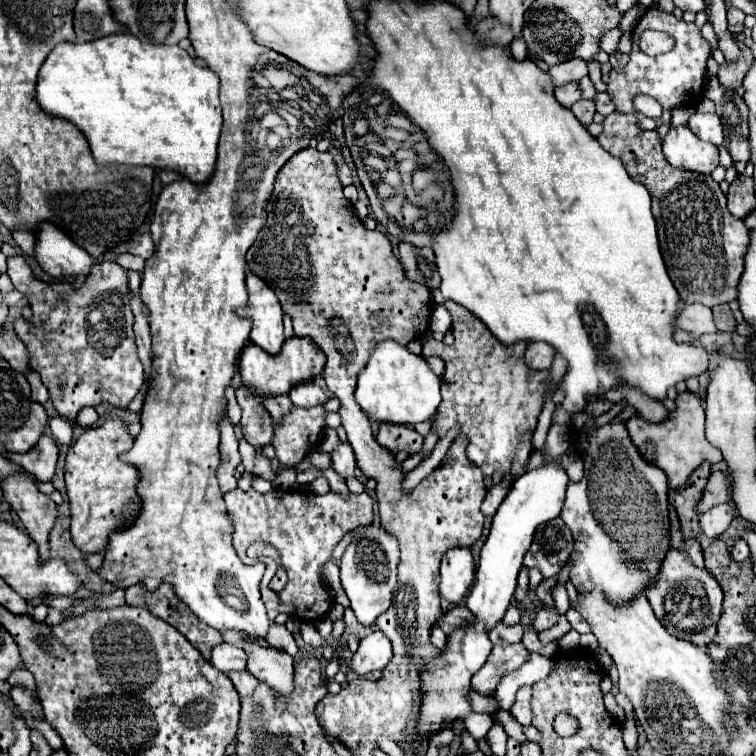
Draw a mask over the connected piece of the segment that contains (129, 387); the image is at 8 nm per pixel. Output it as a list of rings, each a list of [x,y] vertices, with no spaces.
[[[11,256],[7,264],[13,286],[27,296],[33,310],[33,322],[17,320],[15,332],[27,346],[33,360],[31,366],[47,386],[55,410],[73,422],[85,406],[109,402],[127,408],[145,382],[133,338],[127,270],[117,262],[99,262],[93,266],[85,284],[73,290],[69,282],[45,284],[35,280],[23,256]]]

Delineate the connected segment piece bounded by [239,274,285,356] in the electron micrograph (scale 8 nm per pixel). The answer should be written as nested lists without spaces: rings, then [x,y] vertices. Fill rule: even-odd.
[[[247,274],[247,292],[249,304],[239,310],[245,312],[253,320],[251,342],[265,350],[267,354],[275,356],[281,352],[283,346],[283,310],[279,308],[279,300],[271,288],[257,276]]]

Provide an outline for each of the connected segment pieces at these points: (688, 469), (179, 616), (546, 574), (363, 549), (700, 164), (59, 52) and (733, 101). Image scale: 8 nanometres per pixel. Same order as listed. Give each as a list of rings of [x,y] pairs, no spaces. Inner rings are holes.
[[[683,392],[677,396],[675,404],[677,404],[677,410],[661,424],[649,424],[637,416],[627,420],[627,432],[631,442],[635,444],[635,448],[639,450],[645,462],[661,468],[667,474],[671,490],[681,488],[691,476],[691,472],[699,468],[703,462],[709,460],[711,464],[715,464],[723,460],[721,452],[715,446],[711,446],[705,438],[705,410],[701,406],[699,396],[691,392]]]
[[[163,582],[163,584],[159,584],[155,590],[147,590],[147,588],[143,588],[143,584],[133,584],[133,586],[129,586],[129,588],[125,588],[125,600],[127,600],[127,604],[131,604],[131,606],[141,606],[141,608],[147,608],[149,612],[153,612],[157,618],[161,618],[161,620],[165,620],[165,622],[169,622],[171,626],[175,626],[199,652],[201,652],[201,656],[205,658],[205,660],[209,660],[211,658],[211,650],[215,648],[215,646],[219,646],[219,644],[223,644],[223,636],[221,636],[221,632],[217,632],[215,628],[209,628],[207,624],[203,624],[203,622],[199,622],[193,614],[191,614],[191,610],[189,610],[189,606],[185,604],[185,602],[181,602],[181,598],[175,594],[175,590],[173,590],[173,586],[171,584],[167,584],[167,582]]]
[[[561,518],[541,524],[525,556],[525,566],[537,568],[543,578],[553,578],[565,566],[573,552],[573,536]]]
[[[361,526],[355,530],[353,542],[347,546],[341,556],[341,584],[351,602],[351,610],[363,626],[375,624],[377,616],[381,616],[393,600],[393,588],[397,586],[397,564],[399,564],[399,546],[395,538],[387,536],[381,526]]]
[[[671,126],[663,140],[663,154],[671,166],[699,174],[711,174],[719,166],[717,146],[699,140],[687,126]]]
[[[109,34],[101,40],[57,44],[43,62],[37,78],[39,108],[75,124],[87,138],[99,166],[153,166],[175,170],[189,180],[207,180],[217,160],[221,132],[219,76],[197,66],[187,50],[179,46],[145,44],[133,34]]]
[[[717,78],[707,80],[705,96],[717,106],[717,116],[723,124],[723,146],[727,146],[733,164],[749,162],[749,108],[743,98],[731,90],[725,90]]]

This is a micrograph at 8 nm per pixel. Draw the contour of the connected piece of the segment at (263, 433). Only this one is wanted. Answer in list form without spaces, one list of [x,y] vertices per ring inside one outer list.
[[[243,386],[237,388],[237,402],[243,410],[241,428],[243,428],[245,440],[255,448],[263,448],[271,444],[275,434],[275,428],[273,428],[275,424],[271,416],[267,416],[267,410],[263,408],[263,404],[255,404],[255,400],[247,396],[247,390]]]

